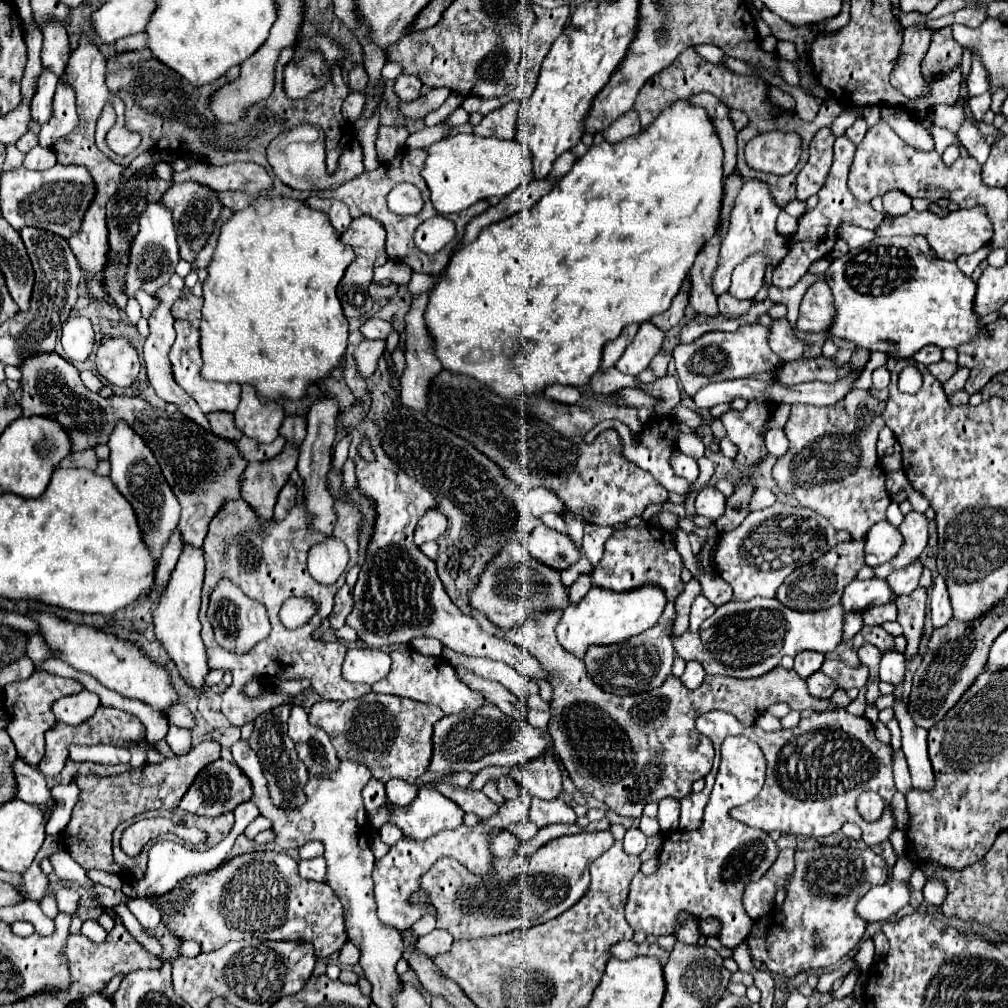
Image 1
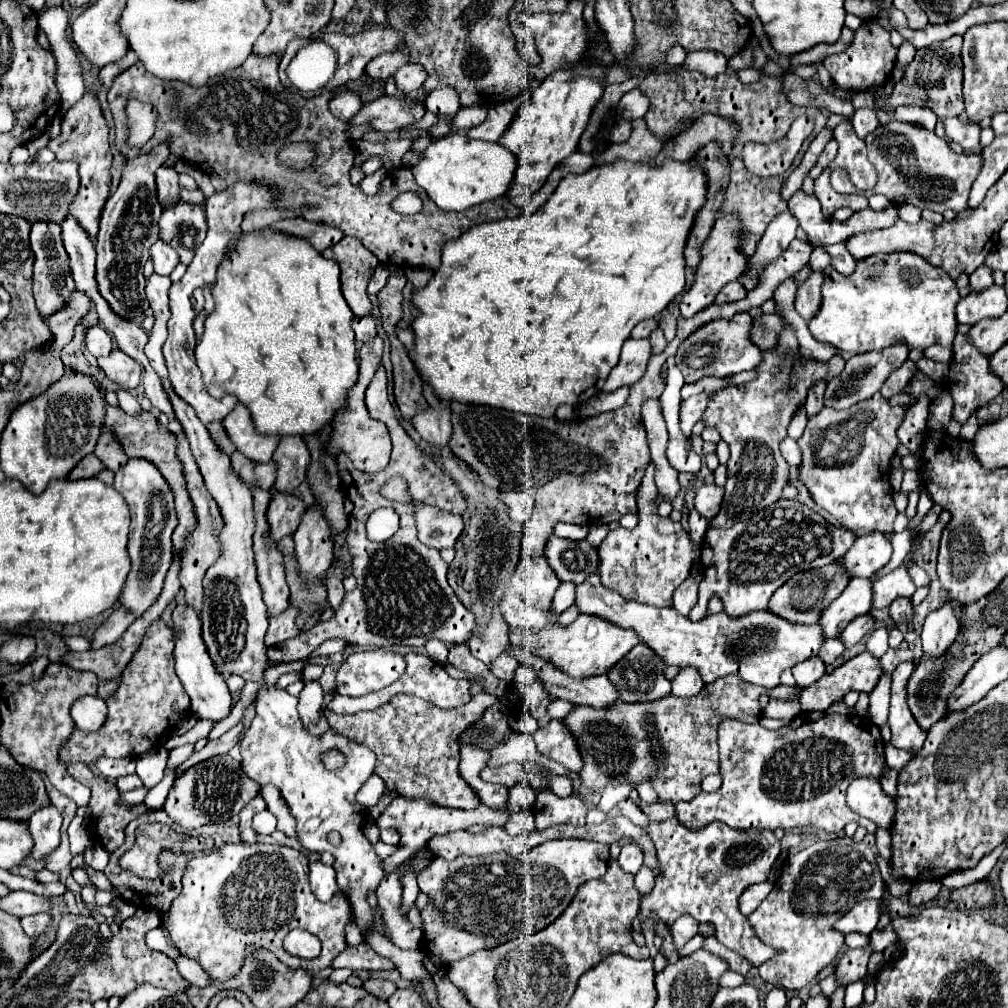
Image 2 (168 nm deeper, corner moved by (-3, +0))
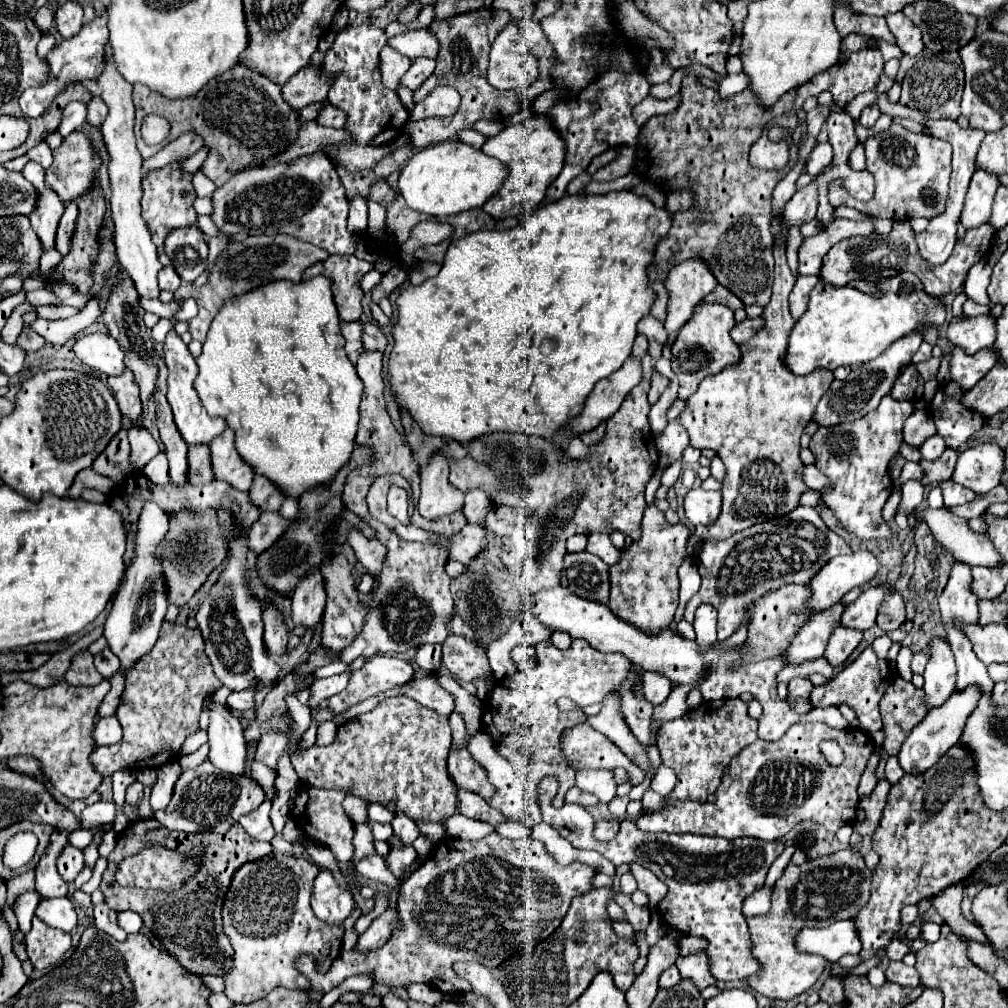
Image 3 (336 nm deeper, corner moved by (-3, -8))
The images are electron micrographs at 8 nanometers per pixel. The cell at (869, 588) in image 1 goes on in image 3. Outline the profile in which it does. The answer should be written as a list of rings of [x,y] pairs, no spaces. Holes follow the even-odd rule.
[[[836,604],[832,612],[824,612],[820,616],[812,616],[796,634],[792,644],[784,650],[786,664],[802,664],[824,654],[828,636],[834,628],[840,626],[840,612],[844,612],[842,604]]]

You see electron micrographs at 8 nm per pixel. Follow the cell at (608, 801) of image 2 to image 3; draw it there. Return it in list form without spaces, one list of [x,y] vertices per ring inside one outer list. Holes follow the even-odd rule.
[[[662,764],[658,768],[658,772],[656,772],[656,778],[652,780],[652,788],[656,792],[660,792],[662,796],[668,796],[674,790],[674,786],[676,786],[676,774],[674,774],[674,770]]]

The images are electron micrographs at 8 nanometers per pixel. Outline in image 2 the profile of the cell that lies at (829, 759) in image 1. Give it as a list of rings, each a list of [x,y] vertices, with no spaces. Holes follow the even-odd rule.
[[[802,712],[798,714],[796,718],[792,718],[792,722],[788,726],[782,726],[780,730],[768,730],[764,728],[762,724],[746,724],[746,722],[740,722],[740,720],[722,720],[720,726],[718,726],[718,746],[720,746],[720,776],[722,776],[722,786],[718,792],[714,794],[704,794],[700,792],[696,798],[688,800],[688,802],[678,802],[676,804],[676,812],[678,812],[678,822],[684,824],[686,828],[690,830],[700,830],[704,828],[706,824],[710,824],[712,820],[720,820],[720,822],[726,822],[728,826],[732,828],[738,828],[738,830],[750,830],[750,828],[756,828],[756,830],[776,830],[776,828],[800,828],[800,826],[816,826],[816,828],[822,828],[826,832],[840,832],[844,828],[844,824],[848,822],[862,822],[864,826],[868,826],[866,820],[860,820],[858,814],[852,814],[852,810],[846,806],[846,788],[850,786],[852,778],[876,778],[880,780],[882,778],[882,772],[884,772],[884,766],[886,766],[886,760],[884,760],[884,740],[880,736],[880,730],[878,726],[864,718],[864,716],[856,716],[856,714],[848,714],[848,716],[832,716],[832,714],[826,714],[826,712]]]

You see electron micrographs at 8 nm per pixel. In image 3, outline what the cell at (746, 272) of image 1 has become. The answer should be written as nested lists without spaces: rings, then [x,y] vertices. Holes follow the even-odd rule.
[[[812,178],[808,186],[796,192],[786,208],[788,226],[802,226],[816,216],[818,210],[818,178]]]

